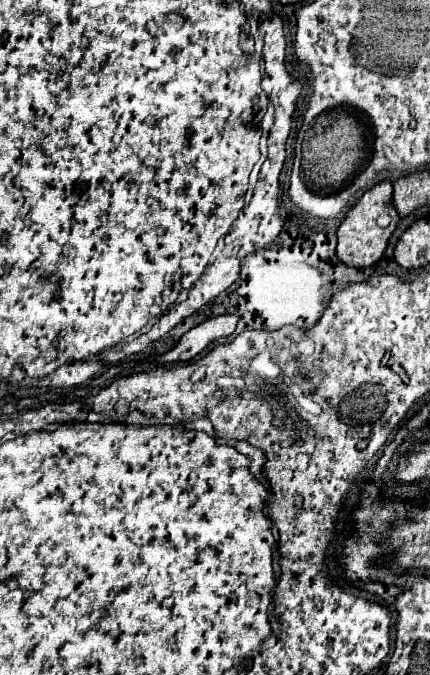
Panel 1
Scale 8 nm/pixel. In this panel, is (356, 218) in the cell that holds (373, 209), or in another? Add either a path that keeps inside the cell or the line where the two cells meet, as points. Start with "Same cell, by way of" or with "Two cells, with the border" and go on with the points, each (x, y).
Same cell, by way of (365, 219)

